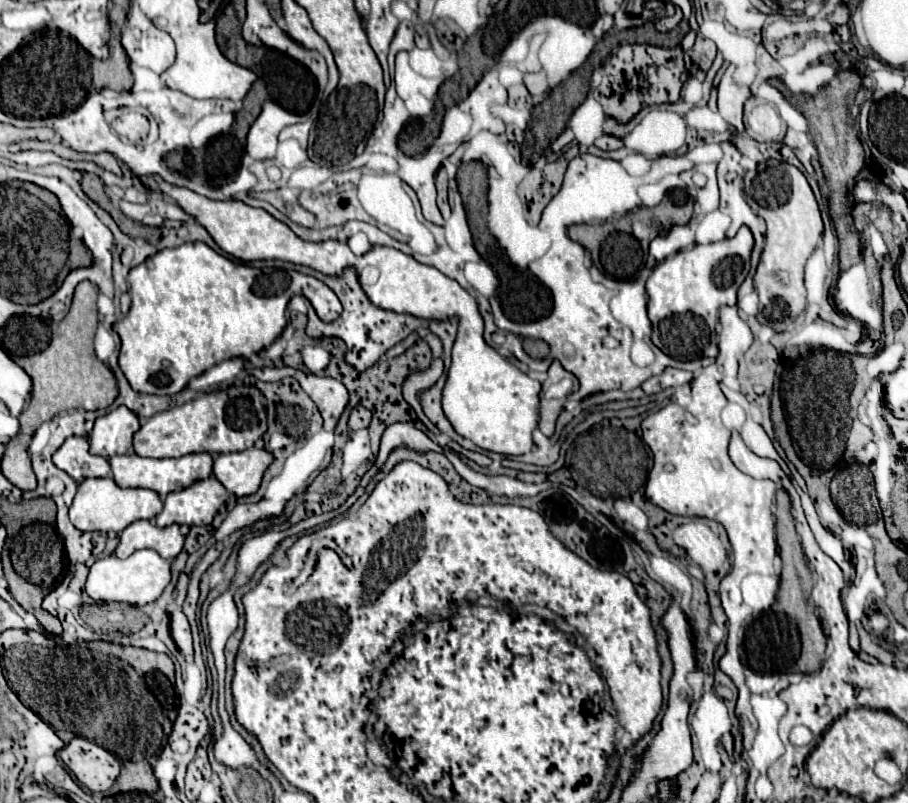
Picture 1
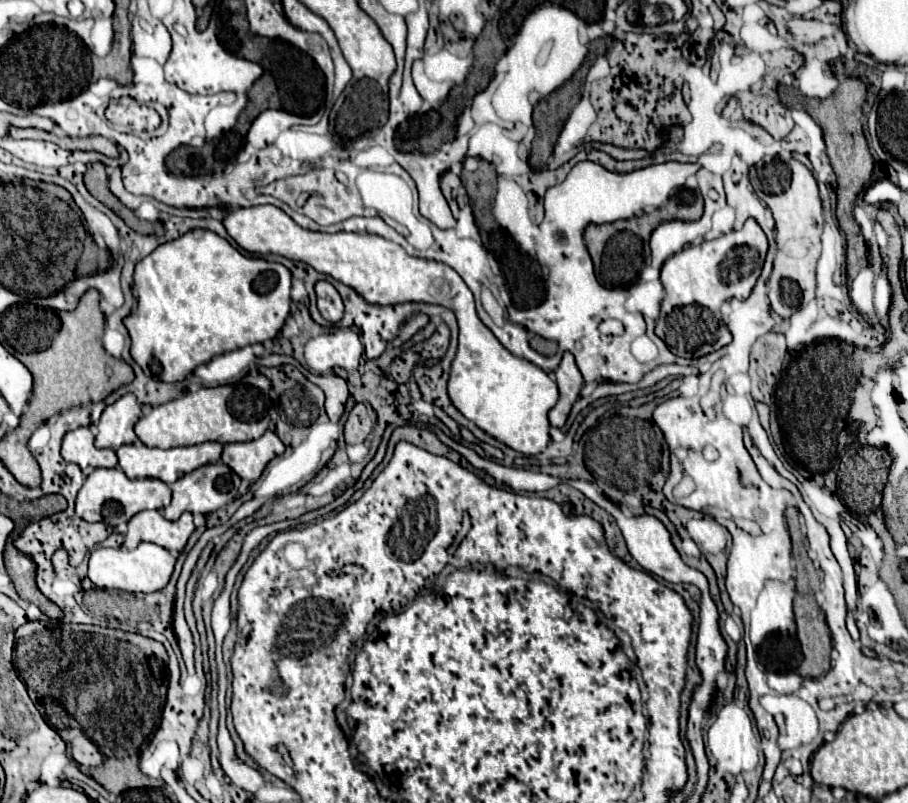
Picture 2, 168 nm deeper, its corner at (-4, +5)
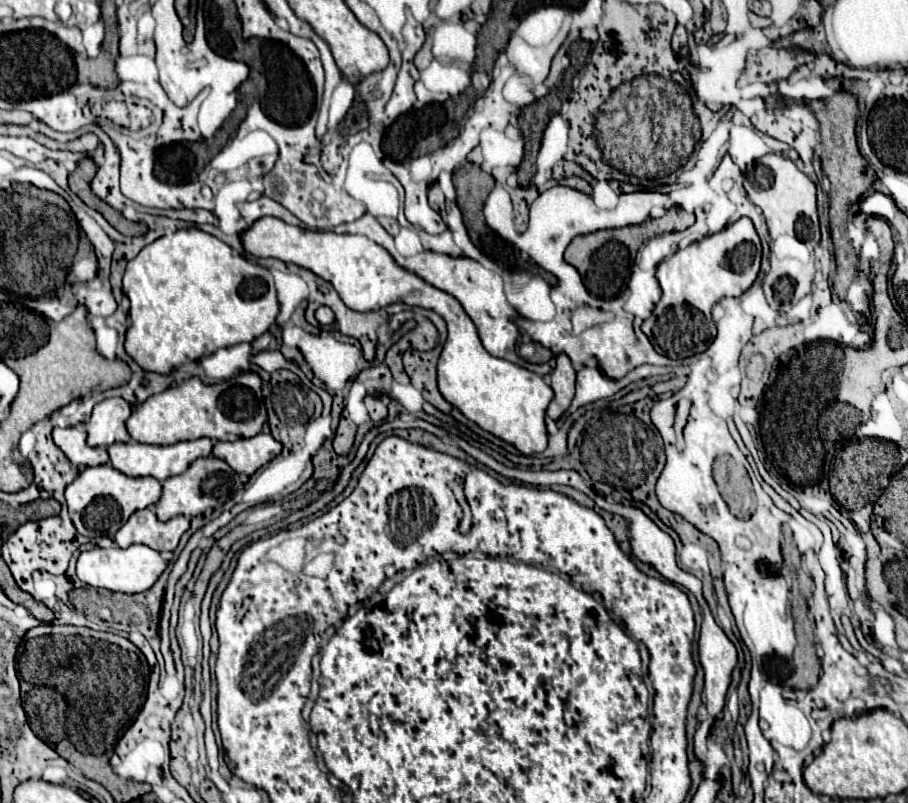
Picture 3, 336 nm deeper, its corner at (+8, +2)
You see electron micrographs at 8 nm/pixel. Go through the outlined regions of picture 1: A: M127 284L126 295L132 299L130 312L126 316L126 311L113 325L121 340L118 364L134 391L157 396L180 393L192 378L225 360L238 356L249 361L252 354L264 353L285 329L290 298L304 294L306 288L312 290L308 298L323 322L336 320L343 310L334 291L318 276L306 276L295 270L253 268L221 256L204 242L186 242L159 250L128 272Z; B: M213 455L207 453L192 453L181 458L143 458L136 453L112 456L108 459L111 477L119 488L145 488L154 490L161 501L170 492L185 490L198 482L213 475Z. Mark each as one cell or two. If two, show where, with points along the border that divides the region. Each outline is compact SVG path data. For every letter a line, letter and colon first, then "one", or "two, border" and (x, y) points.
A: one
B: one

